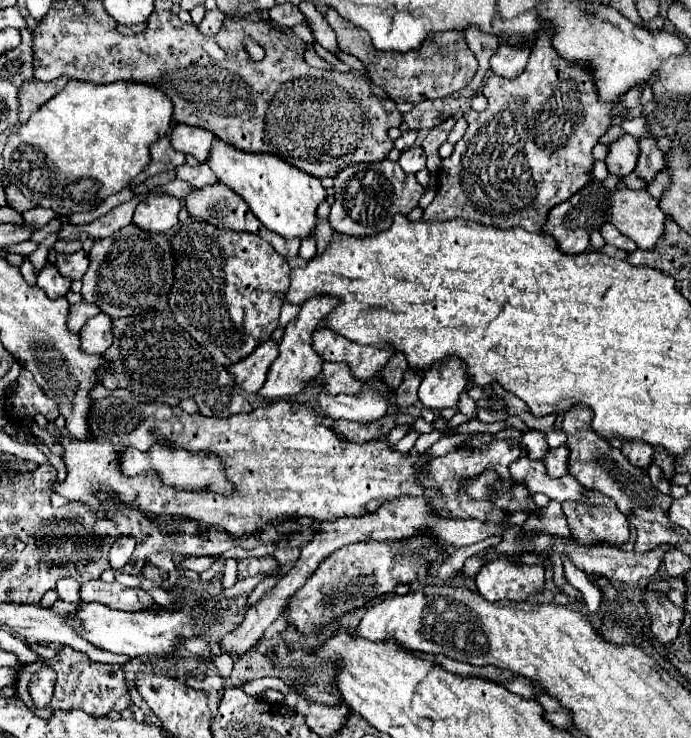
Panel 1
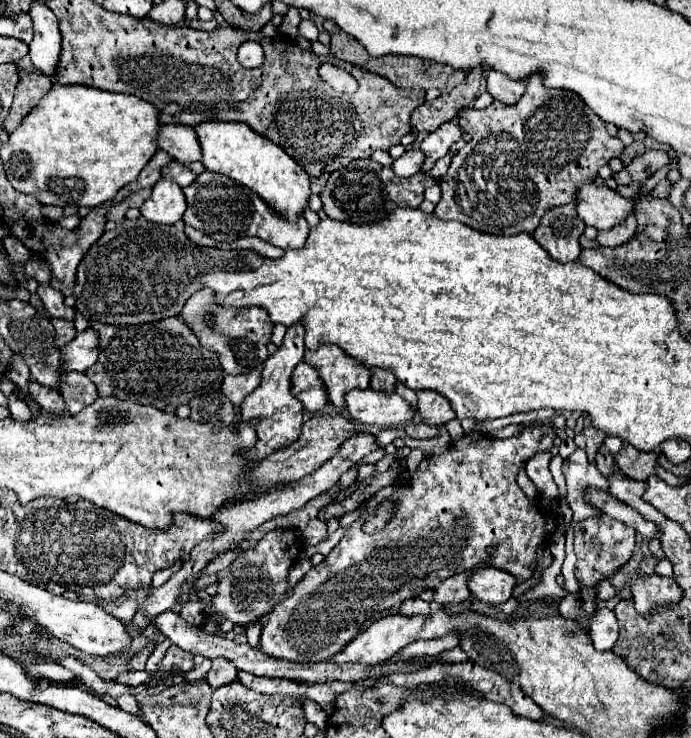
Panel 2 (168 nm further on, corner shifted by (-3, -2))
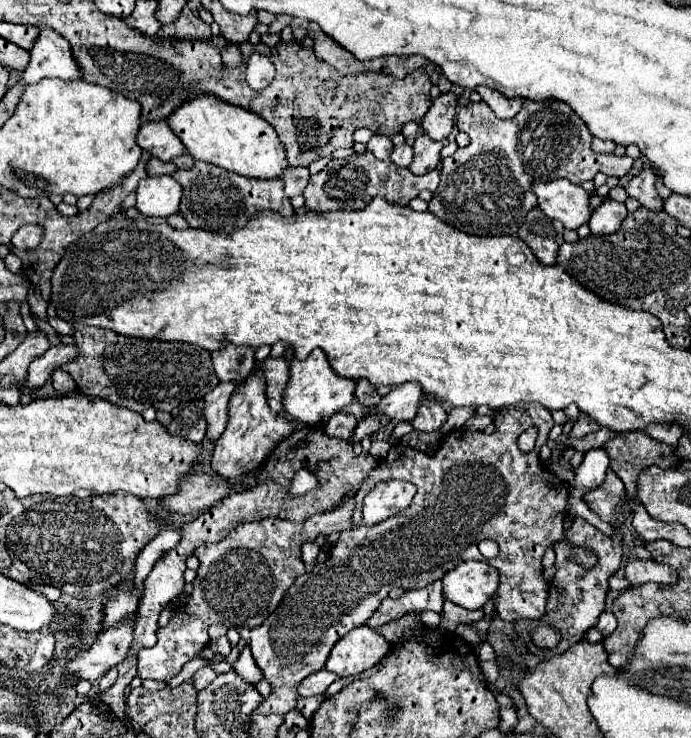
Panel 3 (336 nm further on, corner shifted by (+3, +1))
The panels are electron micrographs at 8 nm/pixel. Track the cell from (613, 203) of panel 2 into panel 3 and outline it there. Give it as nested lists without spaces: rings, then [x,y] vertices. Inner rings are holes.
[[[556,179],[548,183],[534,183],[532,191],[538,199],[538,209],[546,217],[560,221],[566,229],[578,229],[586,225],[592,211],[588,207],[588,193],[566,179]]]

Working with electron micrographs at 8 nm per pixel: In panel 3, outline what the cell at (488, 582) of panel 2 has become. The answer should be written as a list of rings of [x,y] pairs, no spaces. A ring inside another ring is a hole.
[[[464,561],[442,577],[442,593],[464,609],[480,609],[498,589],[498,573],[484,561]]]

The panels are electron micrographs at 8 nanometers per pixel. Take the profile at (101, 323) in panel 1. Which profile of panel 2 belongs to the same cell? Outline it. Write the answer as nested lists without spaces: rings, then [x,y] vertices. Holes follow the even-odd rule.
[[[86,328],[68,346],[64,346],[64,368],[84,372],[98,360],[98,354],[100,336],[94,328]]]

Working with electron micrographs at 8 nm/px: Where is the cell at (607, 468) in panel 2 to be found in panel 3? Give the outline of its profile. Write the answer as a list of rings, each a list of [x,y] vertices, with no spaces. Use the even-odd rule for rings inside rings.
[[[592,449],[584,455],[582,463],[578,465],[576,473],[574,473],[574,481],[572,487],[574,491],[570,491],[572,497],[576,499],[584,499],[584,495],[596,487],[602,485],[606,471],[610,466],[608,453],[604,449]]]

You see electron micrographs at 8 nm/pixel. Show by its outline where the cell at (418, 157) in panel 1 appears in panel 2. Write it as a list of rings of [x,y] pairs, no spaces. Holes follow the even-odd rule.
[[[406,150],[398,160],[394,160],[392,164],[392,170],[398,174],[398,176],[414,176],[422,170],[422,164],[424,164],[424,152],[422,150]]]

